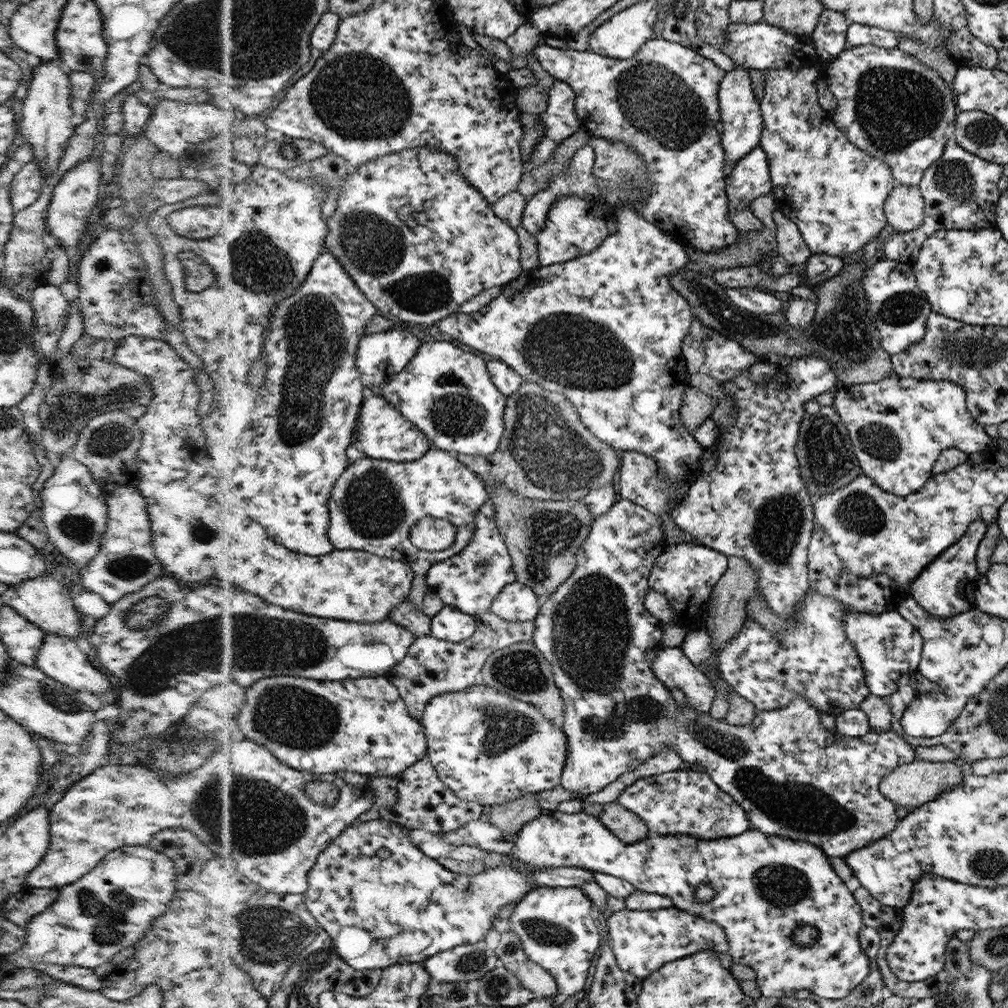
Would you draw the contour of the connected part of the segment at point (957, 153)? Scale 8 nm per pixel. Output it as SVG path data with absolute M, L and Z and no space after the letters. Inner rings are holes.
M955 138L945 146L940 160L925 171L918 185L924 198L922 225L911 232L899 232L884 245L888 259L901 263L915 263L922 245L935 233L950 230L980 231L997 228L997 206L1001 199L998 182L1003 176L1001 163L989 162L962 147Z

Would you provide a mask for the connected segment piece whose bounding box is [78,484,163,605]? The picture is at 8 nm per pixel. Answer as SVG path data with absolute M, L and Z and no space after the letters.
M131 484L121 486L116 490L106 492L105 499L108 509L108 520L106 532L101 538L100 550L86 566L78 568L78 574L80 575L81 585L86 590L99 594L108 604L113 605L114 602L118 602L119 598L138 592L148 581L158 578L163 566L155 555L147 502L137 487Z

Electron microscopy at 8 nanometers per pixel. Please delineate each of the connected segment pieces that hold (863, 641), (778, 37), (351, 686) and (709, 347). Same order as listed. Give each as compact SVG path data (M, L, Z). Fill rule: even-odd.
M898 611L882 614L850 612L843 618L843 623L850 644L861 658L870 694L888 698L897 693L897 682L902 675L918 670L924 652L924 639L913 623Z
M764 21L758 23L730 23L725 28L725 41L719 49L736 64L736 68L756 70L826 67L826 62L817 55L816 42L808 34L792 34Z
M276 676L256 682L251 687L235 694L229 699L235 716L234 725L244 738L256 741L258 744L267 746L282 762L289 764L296 770L310 771L316 776L322 774L337 774L340 770L350 770L368 777L380 778L380 776L401 777L409 766L428 758L429 735L422 720L418 721L410 713L405 696L390 680L389 676L349 679L346 681L320 681L316 679L296 676Z
M709 328L709 336L705 338L704 346L705 364L703 370L705 370L708 376L712 376L721 382L733 380L735 376L741 374L741 372L745 372L745 370L748 370L757 362L757 355L752 351L742 346L741 343L722 336L713 328Z

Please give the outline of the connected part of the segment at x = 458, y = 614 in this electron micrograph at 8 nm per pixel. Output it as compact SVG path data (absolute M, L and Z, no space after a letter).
M455 606L444 607L444 610L433 618L433 636L439 638L440 640L462 643L468 641L470 637L473 636L473 633L477 630L477 618L470 616L462 612L459 608Z

